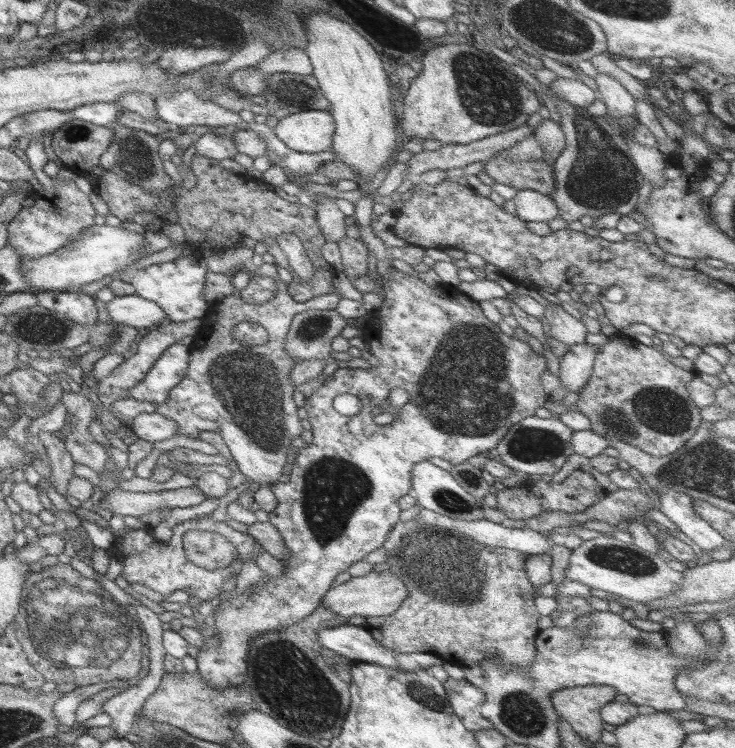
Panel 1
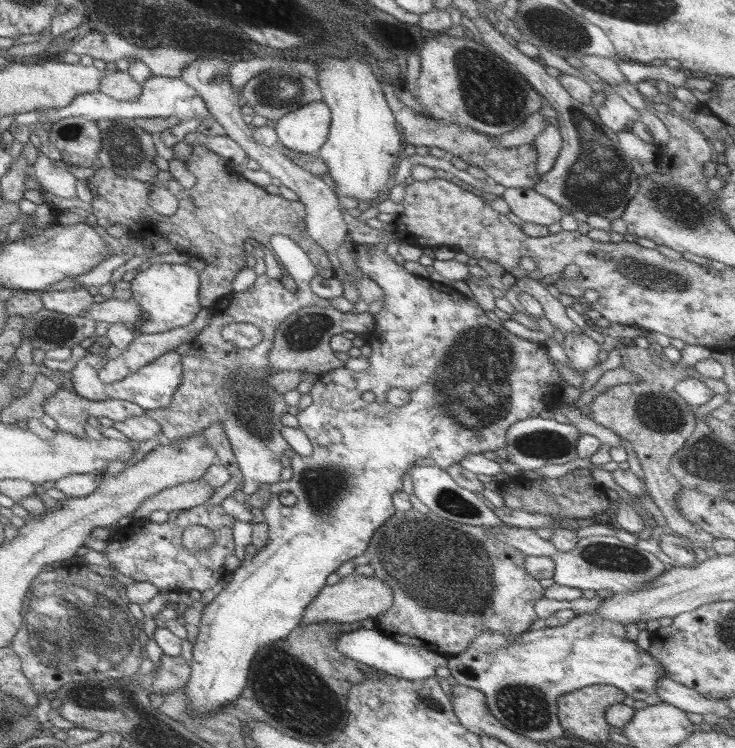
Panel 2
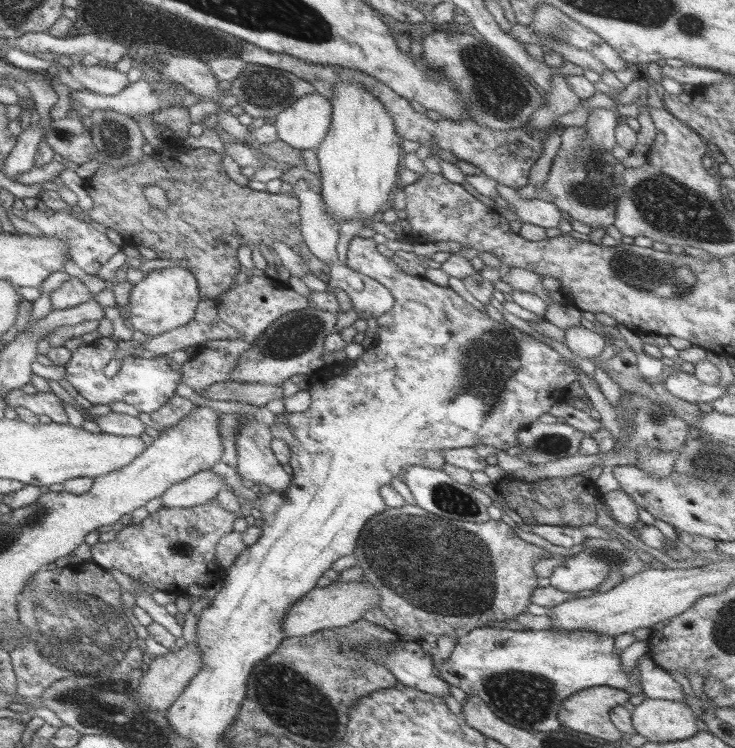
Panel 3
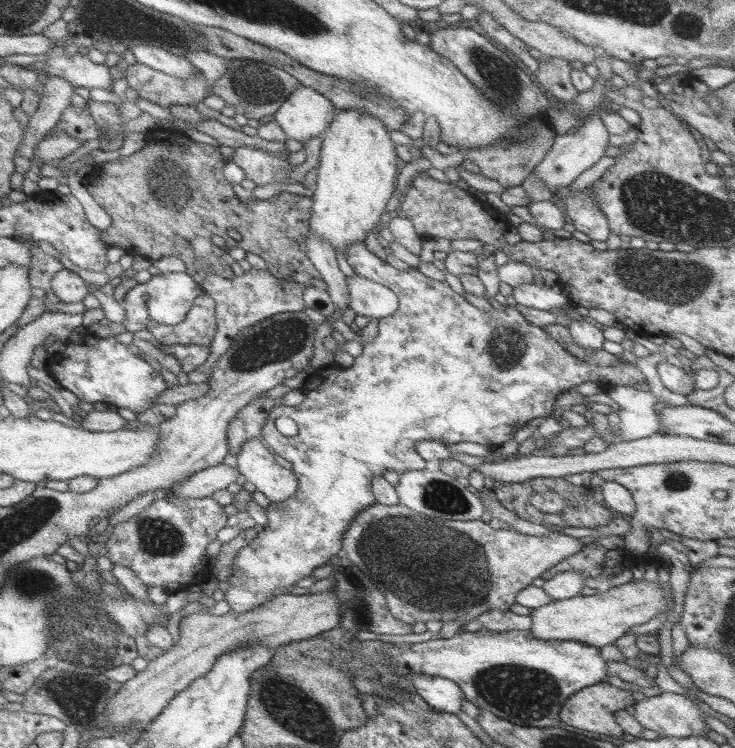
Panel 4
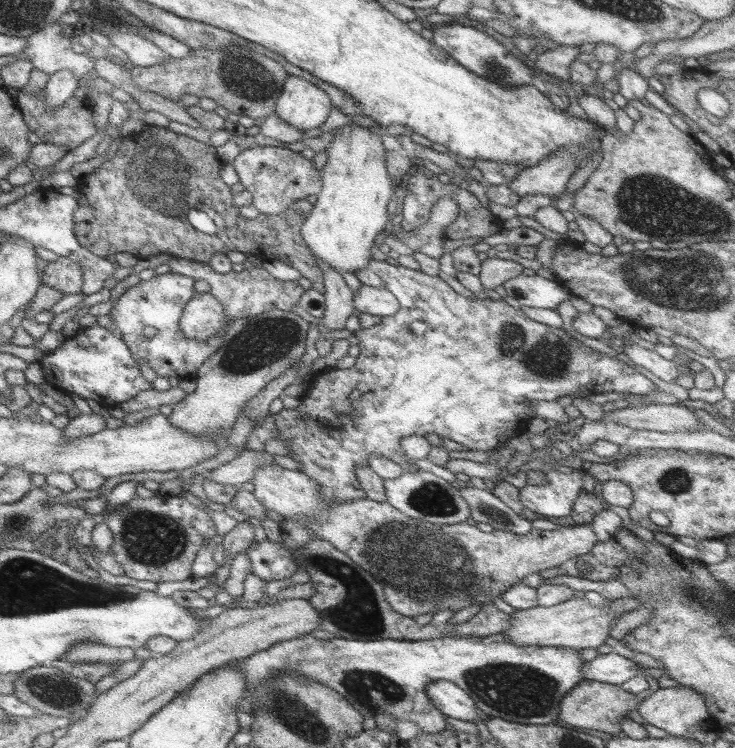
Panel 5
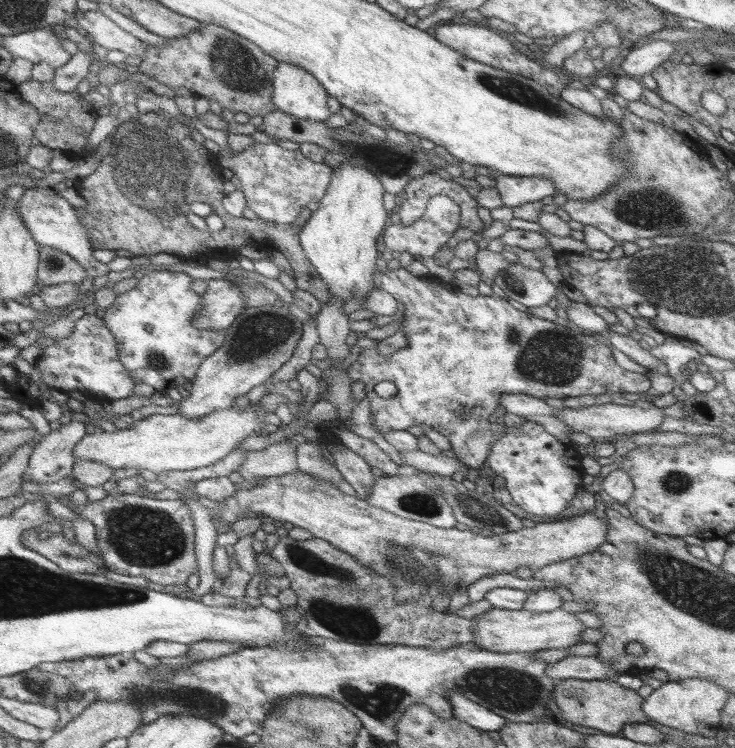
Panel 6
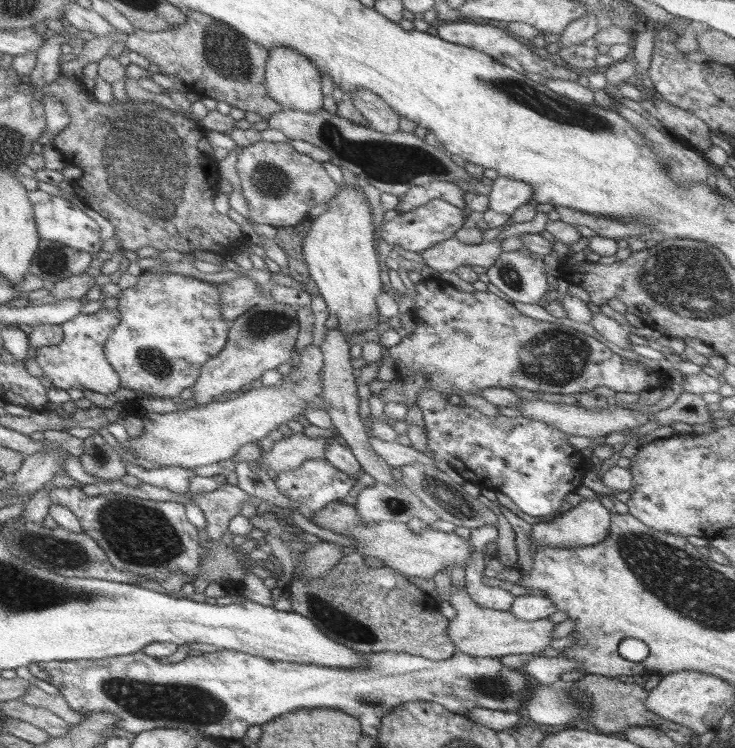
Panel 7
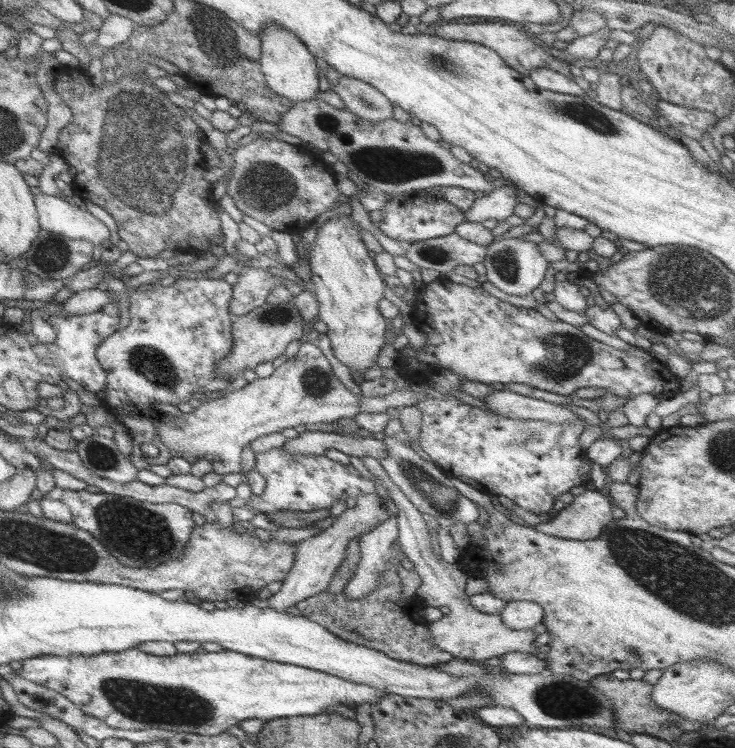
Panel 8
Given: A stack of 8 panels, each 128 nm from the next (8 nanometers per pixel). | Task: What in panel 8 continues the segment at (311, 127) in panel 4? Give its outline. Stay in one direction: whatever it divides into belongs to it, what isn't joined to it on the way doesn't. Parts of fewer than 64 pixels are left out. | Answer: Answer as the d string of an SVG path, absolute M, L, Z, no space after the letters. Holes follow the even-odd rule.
M267 25L260 33L260 72L265 86L271 93L291 103L309 101L317 98L318 68L314 56L294 35L277 25Z

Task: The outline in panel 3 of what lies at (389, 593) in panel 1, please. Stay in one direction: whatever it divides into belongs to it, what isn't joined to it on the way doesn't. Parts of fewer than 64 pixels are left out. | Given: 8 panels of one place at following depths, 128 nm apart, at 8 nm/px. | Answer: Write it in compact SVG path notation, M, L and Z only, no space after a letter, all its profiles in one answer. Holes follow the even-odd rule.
M335 581L321 588L313 587L284 612L282 633L284 638L300 637L323 629L344 627L357 622L364 612L378 606L379 601L376 588L365 581Z

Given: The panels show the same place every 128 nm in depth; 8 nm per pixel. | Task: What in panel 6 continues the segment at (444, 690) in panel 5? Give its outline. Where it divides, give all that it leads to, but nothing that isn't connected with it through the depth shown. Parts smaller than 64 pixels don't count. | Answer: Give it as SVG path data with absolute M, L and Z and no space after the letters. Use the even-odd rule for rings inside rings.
M449 692L447 703L449 703L448 706L450 706L453 719L468 724L477 730L496 731L507 723L505 719L489 712L483 705L467 700L463 694Z

